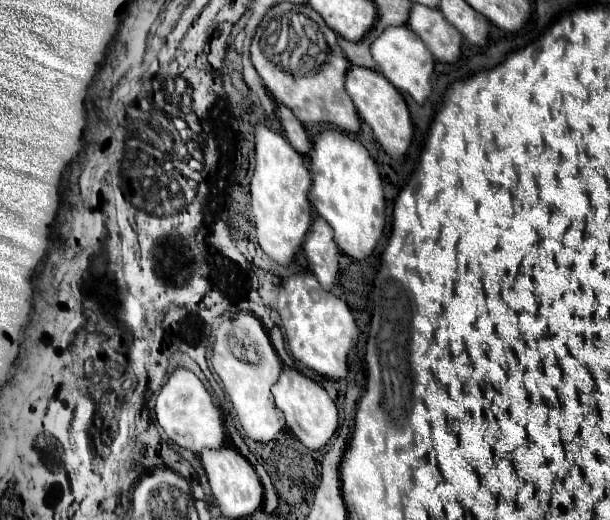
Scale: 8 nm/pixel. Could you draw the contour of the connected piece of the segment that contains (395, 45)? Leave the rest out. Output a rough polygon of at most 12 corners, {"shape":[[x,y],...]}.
{"shape":[[405,26],[371,46],[377,70],[423,104],[435,58]]}

